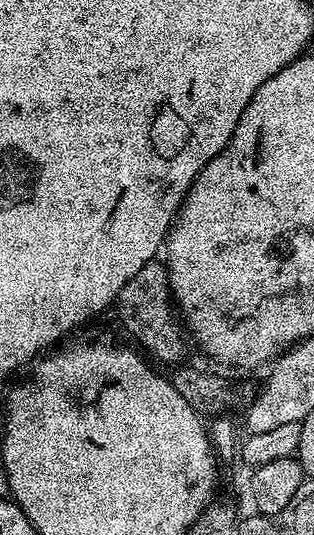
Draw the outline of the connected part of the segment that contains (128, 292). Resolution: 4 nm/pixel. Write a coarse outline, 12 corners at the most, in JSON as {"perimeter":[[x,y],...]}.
{"perimeter":[[145,262],[117,301],[148,357],[182,365],[189,340],[167,266]]}

